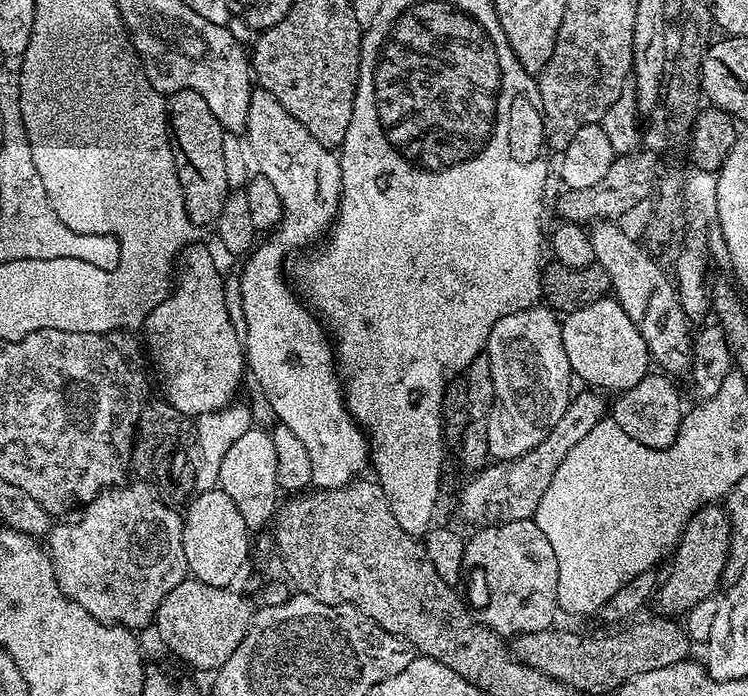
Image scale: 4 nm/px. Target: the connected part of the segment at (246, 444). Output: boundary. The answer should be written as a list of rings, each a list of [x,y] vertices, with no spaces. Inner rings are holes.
[[[254,426],[242,434],[242,437],[226,450],[226,455],[222,458],[217,485],[233,499],[249,531],[256,532],[267,522],[269,525],[276,512],[276,502],[268,498],[268,494],[275,493],[276,490],[274,444],[271,433]]]

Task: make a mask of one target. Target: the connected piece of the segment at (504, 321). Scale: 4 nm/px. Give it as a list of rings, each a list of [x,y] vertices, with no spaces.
[[[537,306],[534,308],[527,308],[526,310],[518,310],[512,314],[506,314],[494,326],[494,330],[490,330],[490,338],[488,339],[488,346],[486,355],[490,362],[490,374],[494,378],[494,406],[490,410],[486,421],[486,431],[488,433],[488,455],[496,462],[516,462],[519,458],[527,457],[530,450],[534,450],[534,446],[538,446],[538,442],[542,442],[546,438],[546,434],[550,434],[550,430],[558,422],[558,418],[562,418],[562,414],[566,410],[568,401],[573,395],[574,377],[572,375],[572,367],[566,358],[566,346],[562,342],[562,330],[560,329],[562,320],[553,309],[547,306]]]

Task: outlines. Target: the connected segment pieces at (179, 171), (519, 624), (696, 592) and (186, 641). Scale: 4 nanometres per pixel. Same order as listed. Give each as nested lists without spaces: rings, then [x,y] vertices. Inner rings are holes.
[[[189,88],[171,93],[168,101],[168,134],[176,163],[176,177],[184,195],[184,209],[193,225],[211,225],[220,214],[222,197],[229,191],[226,162],[222,158],[225,130],[214,118],[206,98]]]
[[[535,519],[508,520],[505,524],[489,524],[473,532],[476,533],[467,537],[464,546],[464,566],[470,570],[466,576],[469,588],[466,596],[474,605],[480,623],[505,638],[549,631],[553,627],[552,619],[558,616],[558,558],[546,534],[538,530]]]
[[[719,503],[704,505],[689,518],[680,536],[678,547],[671,557],[672,569],[669,570],[668,577],[665,575],[659,581],[654,593],[654,604],[656,602],[656,608],[660,611],[657,613],[661,617],[680,618],[683,612],[691,613],[696,610],[691,608],[696,608],[703,600],[717,595],[716,587],[721,587],[724,579],[724,567],[728,561],[731,537],[732,522],[728,518],[727,511]]]
[[[187,577],[170,590],[159,604],[154,629],[159,638],[182,660],[198,670],[215,670],[224,665],[238,650],[252,624],[254,607],[240,592],[231,587],[206,586]]]

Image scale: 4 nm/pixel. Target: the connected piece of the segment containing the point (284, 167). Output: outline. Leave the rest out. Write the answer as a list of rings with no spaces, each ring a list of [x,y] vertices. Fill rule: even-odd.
[[[257,87],[250,98],[244,132],[251,155],[252,152],[256,155],[259,175],[270,178],[284,207],[284,216],[274,232],[276,240],[269,244],[261,243],[243,261],[244,269],[240,272],[240,308],[244,311],[242,343],[246,349],[246,366],[250,376],[256,379],[257,386],[264,391],[273,414],[277,416],[275,419],[285,424],[302,441],[302,446],[306,446],[306,454],[310,454],[312,484],[317,489],[347,488],[363,473],[360,471],[364,467],[369,467],[370,444],[363,427],[352,419],[344,406],[342,381],[325,325],[300,299],[293,285],[284,281],[284,248],[304,248],[314,243],[320,235],[323,237],[331,229],[335,221],[340,206],[340,162],[333,149],[322,146],[322,142],[314,139],[310,130],[302,126],[302,122],[298,122],[280,106],[274,94],[262,87]]]

